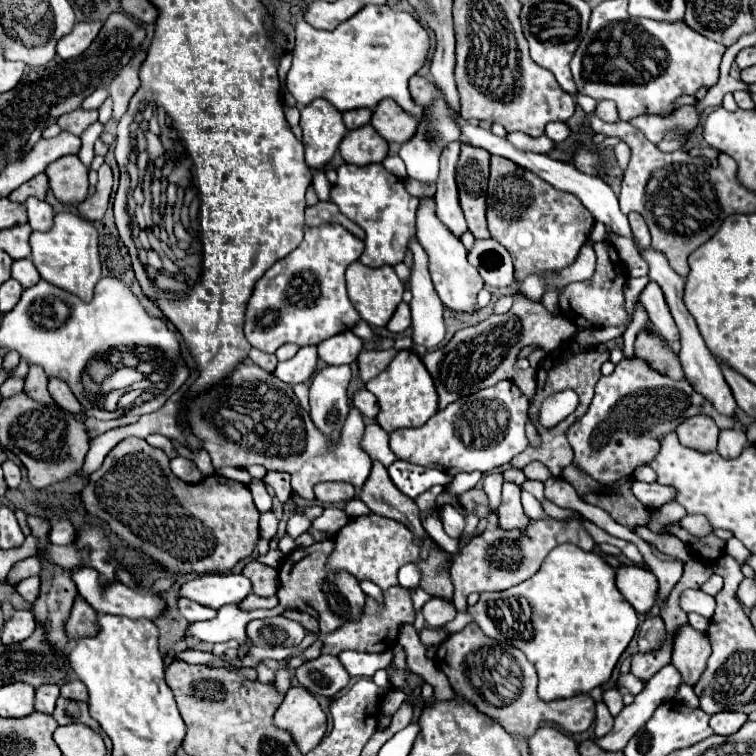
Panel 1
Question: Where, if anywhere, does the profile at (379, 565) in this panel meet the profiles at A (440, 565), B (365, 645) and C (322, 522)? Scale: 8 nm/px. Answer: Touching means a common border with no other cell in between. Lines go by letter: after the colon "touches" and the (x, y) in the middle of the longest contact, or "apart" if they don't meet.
A: touches (424, 558)
B: touches (390, 587)
C: touches (343, 527)

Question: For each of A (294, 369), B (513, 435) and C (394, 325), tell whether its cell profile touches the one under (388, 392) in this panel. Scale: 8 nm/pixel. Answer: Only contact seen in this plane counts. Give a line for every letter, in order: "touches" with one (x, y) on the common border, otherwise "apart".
A: apart
B: touches (415, 426)
C: apart

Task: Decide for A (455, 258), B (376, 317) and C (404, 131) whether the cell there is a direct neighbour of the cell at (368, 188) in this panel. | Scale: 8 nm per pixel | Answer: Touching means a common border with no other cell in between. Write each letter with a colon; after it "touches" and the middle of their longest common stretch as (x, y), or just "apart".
A: touches (416, 218)
B: touches (375, 267)
C: apart

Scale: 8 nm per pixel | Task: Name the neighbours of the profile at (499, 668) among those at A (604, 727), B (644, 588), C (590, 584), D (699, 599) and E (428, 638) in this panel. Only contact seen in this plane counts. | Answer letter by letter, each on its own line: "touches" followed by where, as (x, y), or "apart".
A: touches (594, 712)
B: apart
C: touches (530, 662)
D: apart
E: touches (443, 640)

